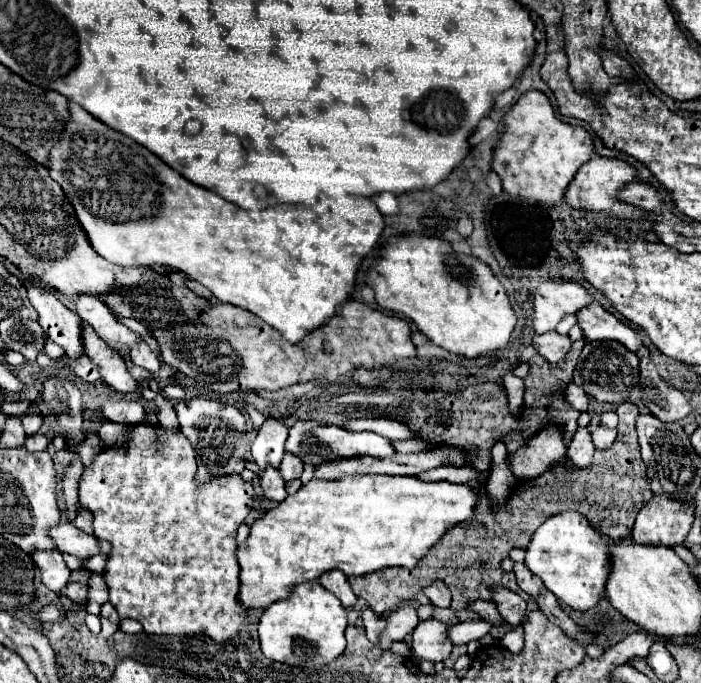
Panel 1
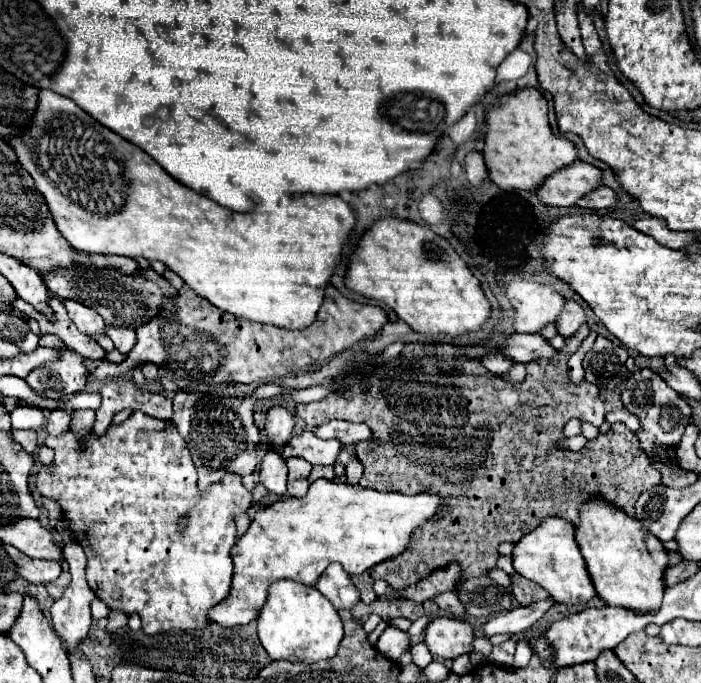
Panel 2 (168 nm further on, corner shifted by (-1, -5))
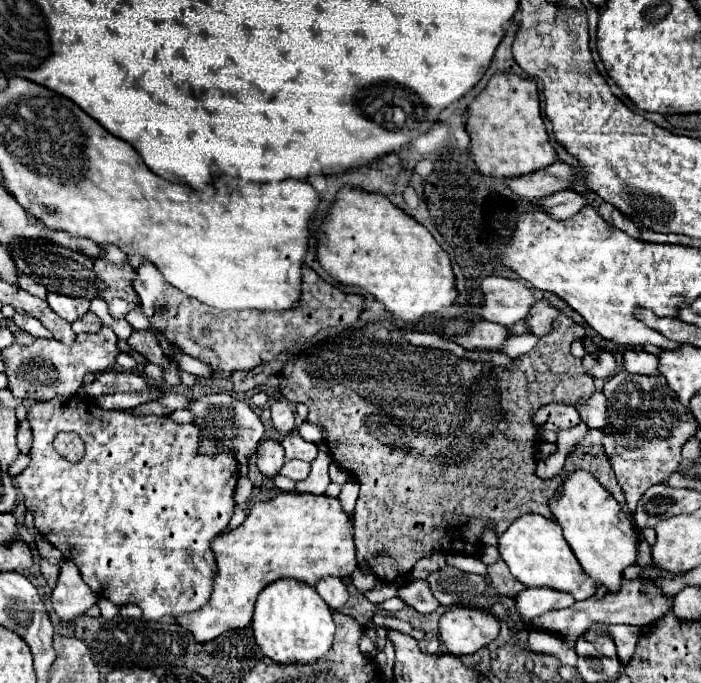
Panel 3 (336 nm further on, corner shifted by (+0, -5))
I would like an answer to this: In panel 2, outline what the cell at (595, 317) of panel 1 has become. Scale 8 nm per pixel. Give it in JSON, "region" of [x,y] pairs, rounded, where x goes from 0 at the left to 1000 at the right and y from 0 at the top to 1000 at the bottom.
{"region":[[[809,439],[800,460],[792,466],[789,474],[795,480],[795,489],[809,495],[809,492],[817,492],[832,471],[837,471],[832,451],[820,439]]]}

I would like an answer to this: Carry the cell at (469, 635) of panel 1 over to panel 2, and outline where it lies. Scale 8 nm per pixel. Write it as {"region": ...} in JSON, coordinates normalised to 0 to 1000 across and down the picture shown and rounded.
{"region":[[[777,876],[777,878],[769,878],[755,887],[740,887],[723,899],[712,899],[700,911],[695,911],[689,917],[689,922],[692,922],[695,934],[700,934],[703,928],[715,928],[715,925],[738,931],[738,928],[755,922],[783,890],[789,890],[789,884],[792,884],[792,878]]]}

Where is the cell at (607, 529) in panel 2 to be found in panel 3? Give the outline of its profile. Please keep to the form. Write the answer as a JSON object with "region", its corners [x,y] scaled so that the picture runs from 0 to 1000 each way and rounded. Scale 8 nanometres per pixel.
{"region":[[[836,688],[819,691],[802,714],[785,729],[785,747],[805,776],[805,788],[822,811],[833,837],[870,870],[884,867],[890,855],[890,832],[902,829],[910,817],[910,782],[899,755],[882,741],[870,720]]]}

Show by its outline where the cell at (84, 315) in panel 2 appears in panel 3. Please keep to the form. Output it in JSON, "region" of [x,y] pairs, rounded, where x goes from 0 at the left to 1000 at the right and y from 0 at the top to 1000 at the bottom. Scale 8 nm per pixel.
{"region":[[[68,430],[68,445],[71,451],[88,463],[97,471],[106,471],[111,466],[117,466],[126,457],[126,439],[117,436],[100,436],[100,433],[88,433],[88,430]]]}

